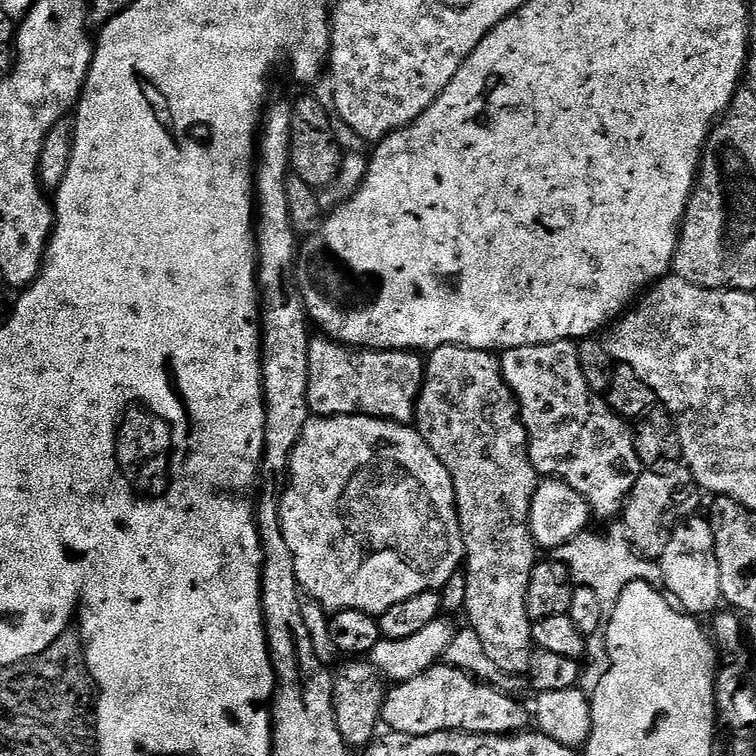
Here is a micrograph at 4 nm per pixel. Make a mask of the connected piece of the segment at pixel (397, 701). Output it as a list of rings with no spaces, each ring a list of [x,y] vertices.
[[[437,666],[418,674],[418,678],[410,678],[406,682],[396,684],[387,689],[384,698],[384,711],[382,720],[391,731],[402,734],[434,734],[435,732],[485,732],[486,734],[498,734],[507,736],[515,734],[529,723],[530,716],[524,713],[524,708],[519,704],[515,695],[502,692],[498,688],[485,684],[471,676],[467,672],[447,666]]]

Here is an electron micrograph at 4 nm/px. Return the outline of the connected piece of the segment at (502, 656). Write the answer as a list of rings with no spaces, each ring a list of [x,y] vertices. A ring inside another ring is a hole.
[[[447,344],[441,348],[431,349],[426,356],[424,384],[420,387],[420,397],[416,400],[414,427],[419,432],[420,437],[424,439],[424,444],[430,446],[430,450],[434,450],[438,462],[442,462],[442,466],[446,466],[454,486],[456,517],[460,523],[460,533],[464,539],[464,563],[462,569],[466,578],[466,598],[462,612],[464,616],[468,615],[468,620],[466,620],[467,627],[472,628],[474,634],[478,634],[478,639],[482,642],[490,662],[494,662],[494,666],[498,666],[498,670],[509,674],[527,673],[530,666],[530,658],[534,651],[532,642],[532,626],[534,622],[529,618],[526,610],[526,590],[529,586],[530,574],[534,570],[536,563],[538,563],[538,556],[536,556],[538,555],[538,549],[528,525],[528,514],[532,499],[536,493],[538,477],[534,466],[528,461],[528,445],[516,406],[516,398],[512,395],[512,391],[509,390],[503,376],[500,375],[499,359],[492,352],[484,352],[481,348],[463,348],[460,344]]]

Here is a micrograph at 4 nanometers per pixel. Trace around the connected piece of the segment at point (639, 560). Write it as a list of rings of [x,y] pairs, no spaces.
[[[621,521],[609,523],[607,528],[604,535],[596,534],[592,532],[593,530],[585,530],[554,550],[555,561],[563,564],[568,571],[569,579],[577,587],[584,586],[594,590],[594,594],[603,606],[611,606],[616,604],[622,590],[630,582],[644,581],[654,585],[663,583],[660,564],[641,556],[632,547],[628,531]]]

